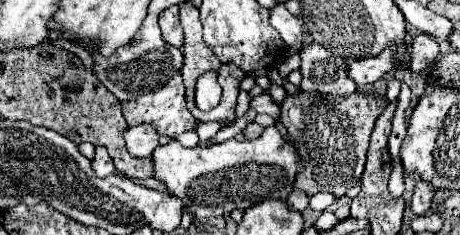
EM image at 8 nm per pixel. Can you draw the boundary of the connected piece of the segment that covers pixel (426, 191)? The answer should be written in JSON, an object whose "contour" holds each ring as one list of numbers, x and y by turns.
{"contour":[[420,179,418,183,416,183,416,187,414,187,414,195,412,195,412,211,416,213,416,215,424,215,428,209,430,209,430,205,432,205,432,199,434,199,434,187,428,183,428,181,424,181,424,179]]}

